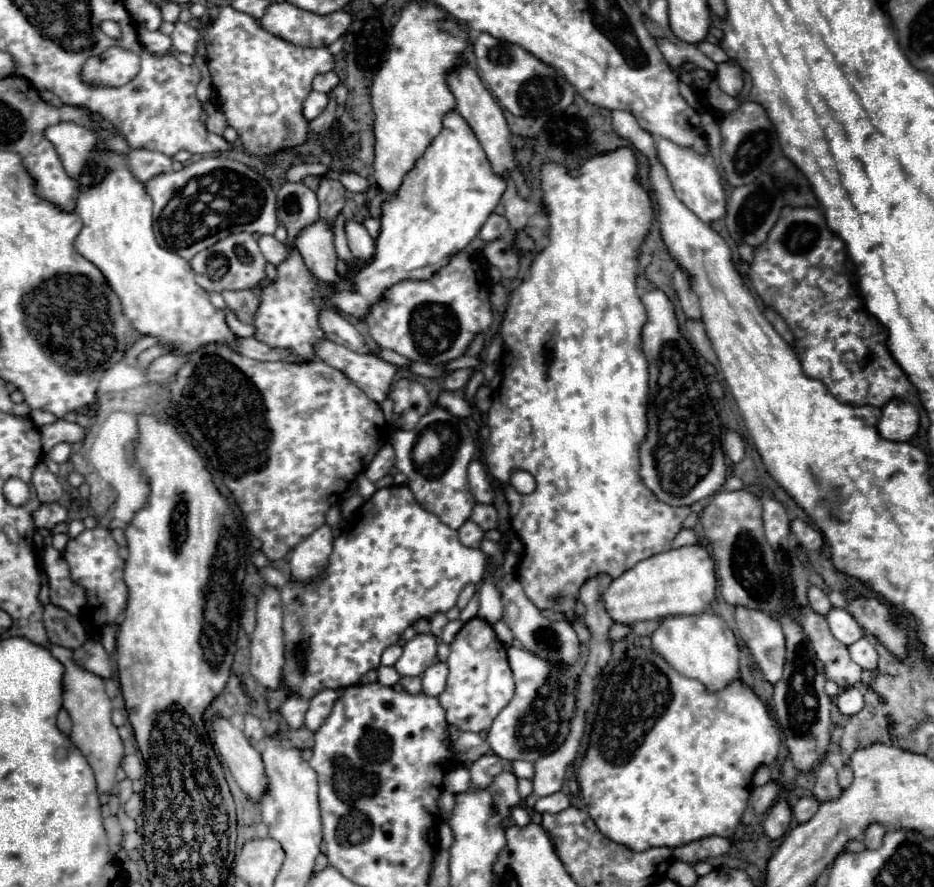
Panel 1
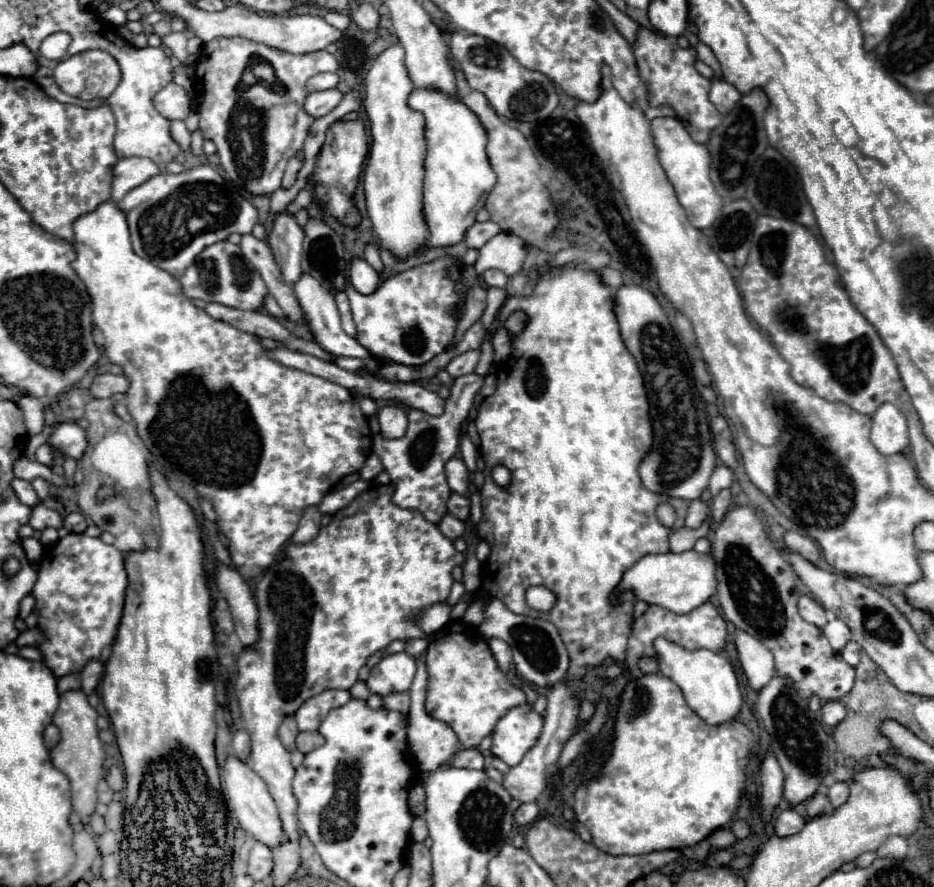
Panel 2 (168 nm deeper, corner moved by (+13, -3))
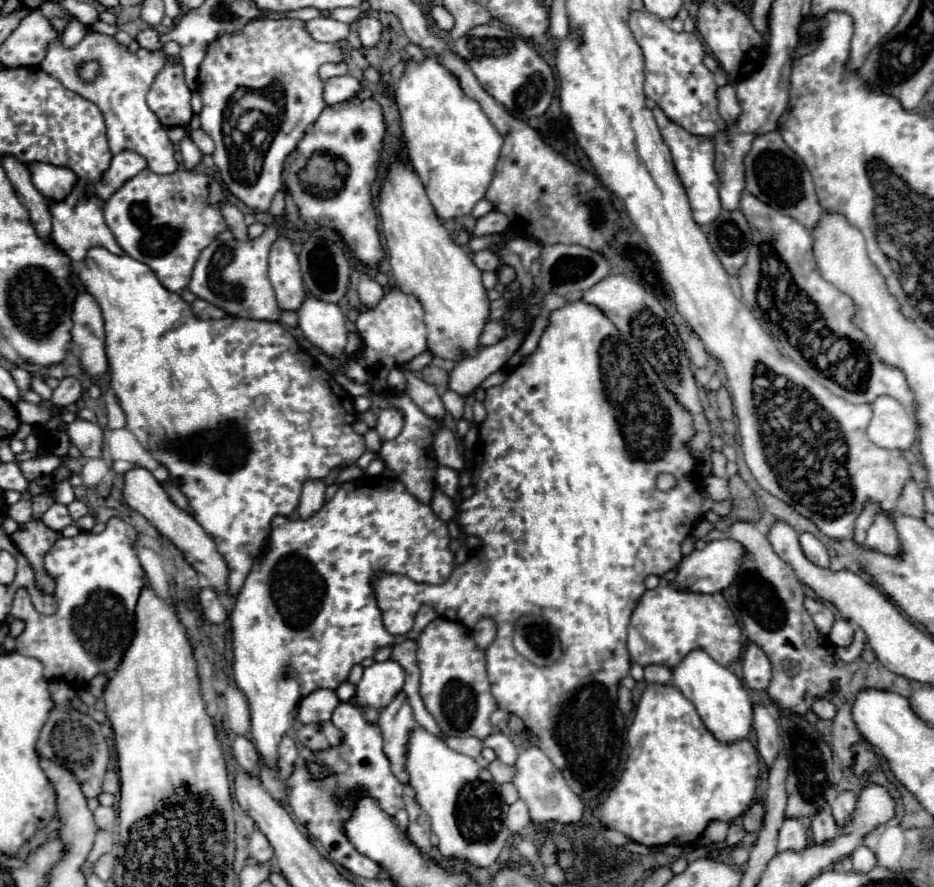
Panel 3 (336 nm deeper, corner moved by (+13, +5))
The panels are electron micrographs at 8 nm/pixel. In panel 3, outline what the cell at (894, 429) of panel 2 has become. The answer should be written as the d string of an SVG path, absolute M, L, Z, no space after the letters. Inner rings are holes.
M882 396L872 402L872 422L868 426L868 438L882 448L896 448L896 450L910 450L916 440L916 426L906 408L890 398Z

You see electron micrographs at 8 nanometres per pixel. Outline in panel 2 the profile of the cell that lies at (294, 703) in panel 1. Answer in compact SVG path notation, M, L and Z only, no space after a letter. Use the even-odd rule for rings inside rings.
M292 716L284 718L284 722L280 724L280 730L278 730L278 736L280 736L280 740L282 740L282 744L286 746L288 752L294 752L294 748L296 748L294 740L296 740L298 732L300 732L300 730L298 730L298 726L296 726L296 720L294 720Z

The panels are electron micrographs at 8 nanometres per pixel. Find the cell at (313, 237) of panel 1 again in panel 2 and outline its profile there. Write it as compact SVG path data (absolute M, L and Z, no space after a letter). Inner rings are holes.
M302 274L302 278L294 284L294 294L296 300L302 302L302 310L306 310L306 322L310 322L310 330L314 330L314 342L322 346L322 350L334 354L334 356L354 356L354 358L366 358L370 352L358 344L356 338L350 338L342 328L340 328L340 314L336 308L334 298L318 280L314 280L308 274Z

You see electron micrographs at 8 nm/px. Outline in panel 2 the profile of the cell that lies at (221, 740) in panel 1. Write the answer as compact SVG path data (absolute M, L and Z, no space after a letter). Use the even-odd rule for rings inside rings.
M230 756L224 764L224 768L220 770L220 778L222 778L222 792L228 802L228 808L236 814L238 824L248 834L252 834L258 842L266 844L268 848L274 848L274 846L280 846L282 842L286 842L286 832L282 830L282 822L278 818L278 808L276 808L274 800L270 798L270 792L266 790L266 784L262 782L262 778L258 778L258 774L254 774L254 770L248 764L238 760L236 756Z

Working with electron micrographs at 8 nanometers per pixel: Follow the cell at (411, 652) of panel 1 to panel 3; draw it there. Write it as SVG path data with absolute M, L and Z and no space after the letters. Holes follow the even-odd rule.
M396 660L374 662L364 670L362 680L356 684L356 704L358 706L374 706L382 710L394 694L398 694L404 686L406 670Z

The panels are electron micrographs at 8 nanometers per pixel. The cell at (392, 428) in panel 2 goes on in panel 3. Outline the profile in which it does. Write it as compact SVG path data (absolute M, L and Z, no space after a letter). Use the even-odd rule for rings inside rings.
M384 408L384 410L380 410L376 432L380 434L382 440L396 438L402 432L402 426L404 426L404 418L402 418L400 410L396 410L396 408Z

